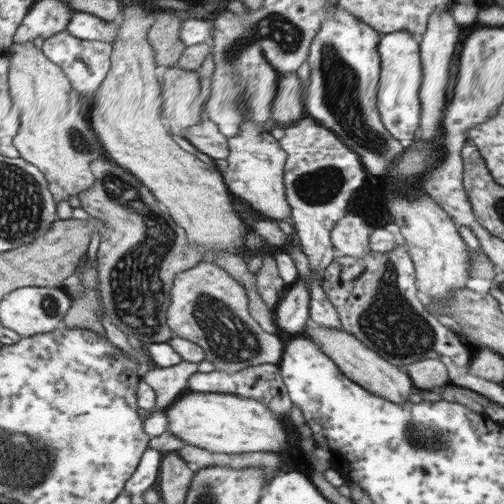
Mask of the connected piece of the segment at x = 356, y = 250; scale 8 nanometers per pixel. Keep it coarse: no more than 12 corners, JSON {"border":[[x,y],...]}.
{"border":[[346,212],[330,232],[330,243],[343,256],[369,254],[370,231]]}

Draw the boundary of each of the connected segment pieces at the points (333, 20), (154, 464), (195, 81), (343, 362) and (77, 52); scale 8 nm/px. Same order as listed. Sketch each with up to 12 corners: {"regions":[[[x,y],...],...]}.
{"regions":[[[337,8],[309,43],[304,112],[381,176],[380,34]],[[146,448],[123,494],[137,498],[157,478],[163,454]],[[163,69],[161,114],[170,132],[203,118],[197,71]],[[307,321],[313,339],[349,379],[405,405],[411,379],[341,328]],[[67,28],[41,52],[64,71],[73,90],[91,96],[110,68],[107,41]]]}

